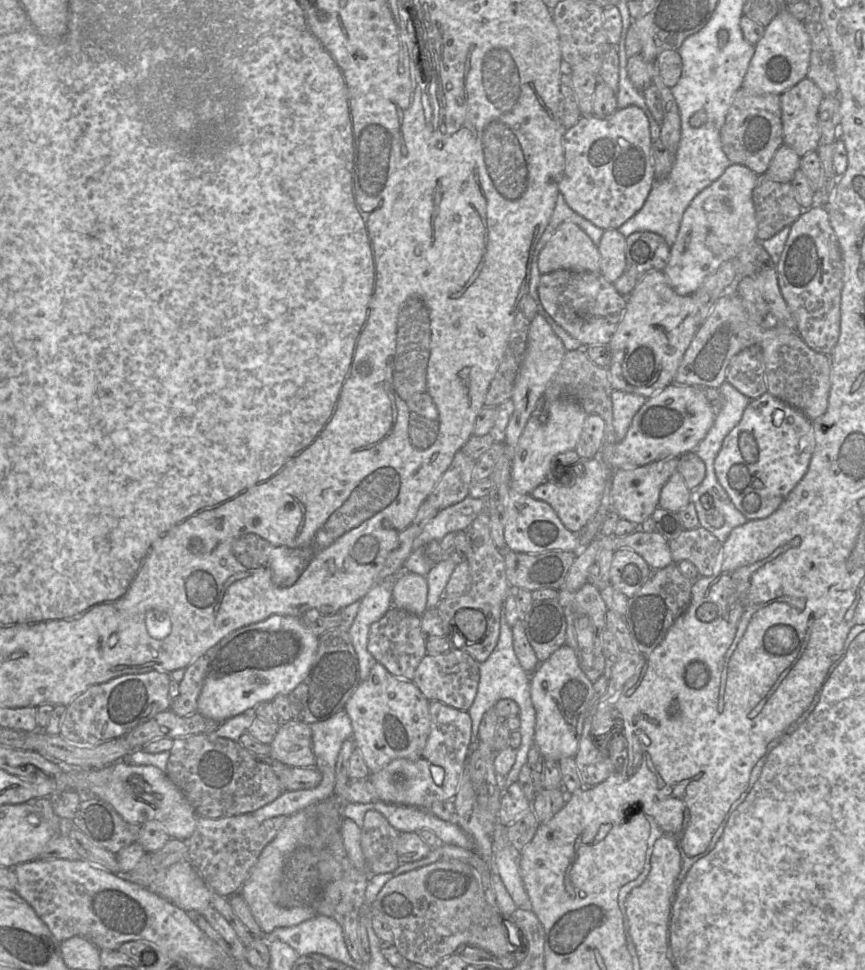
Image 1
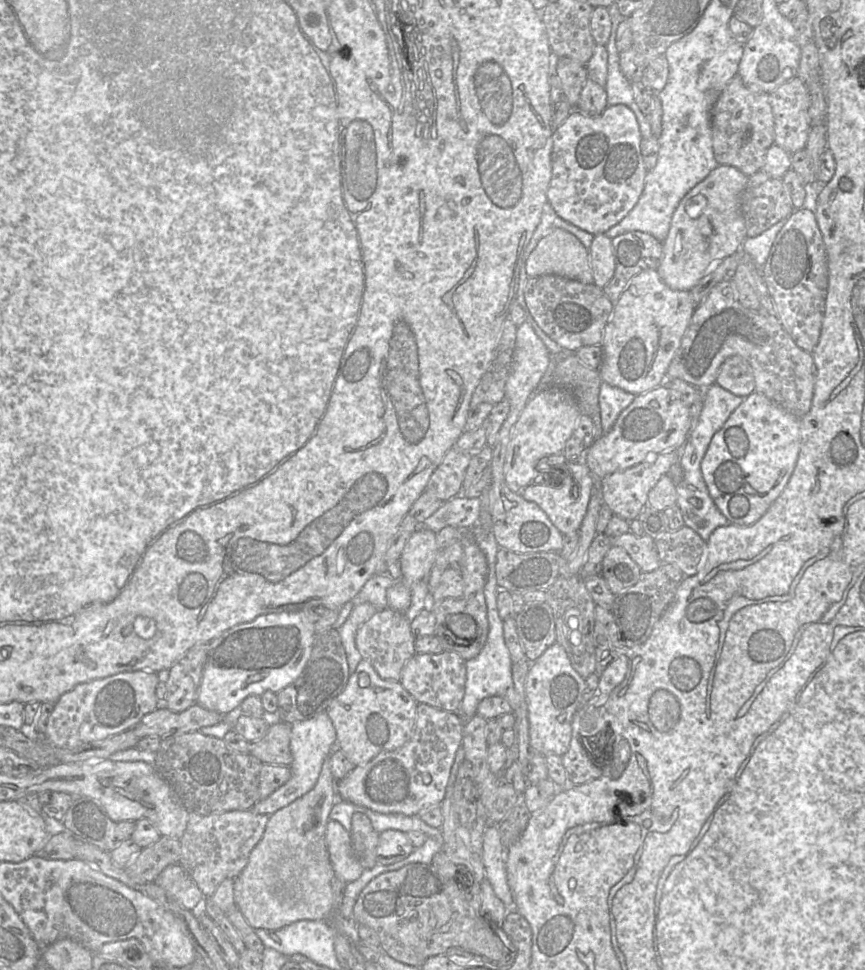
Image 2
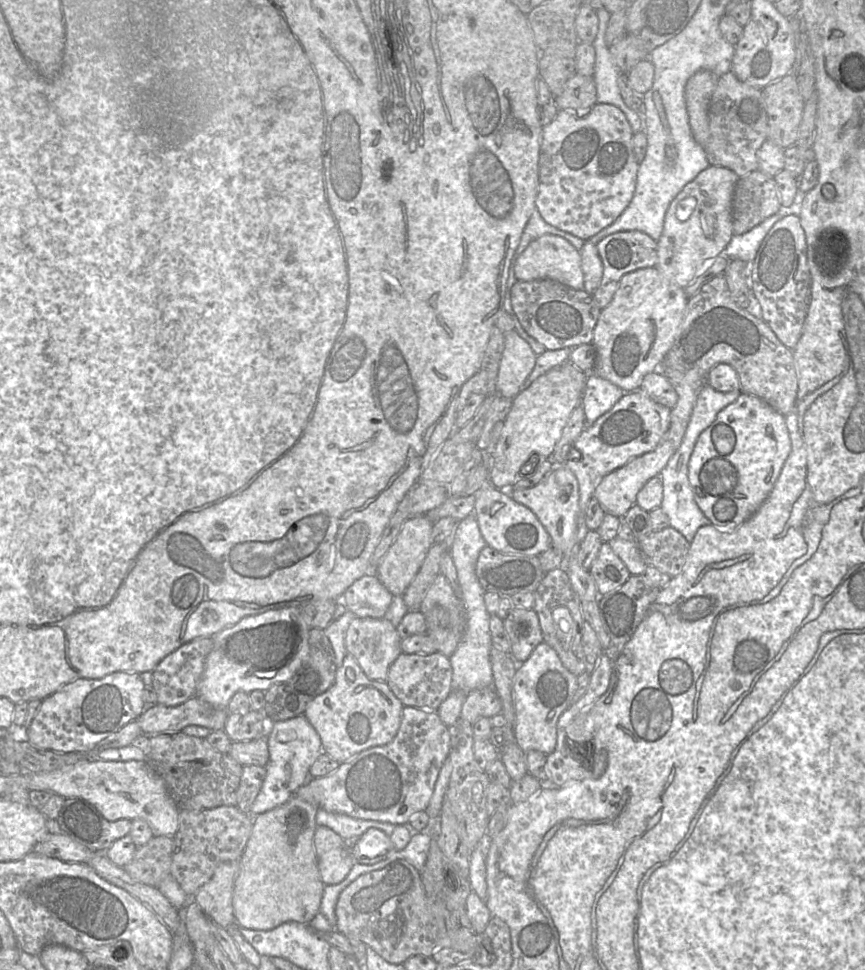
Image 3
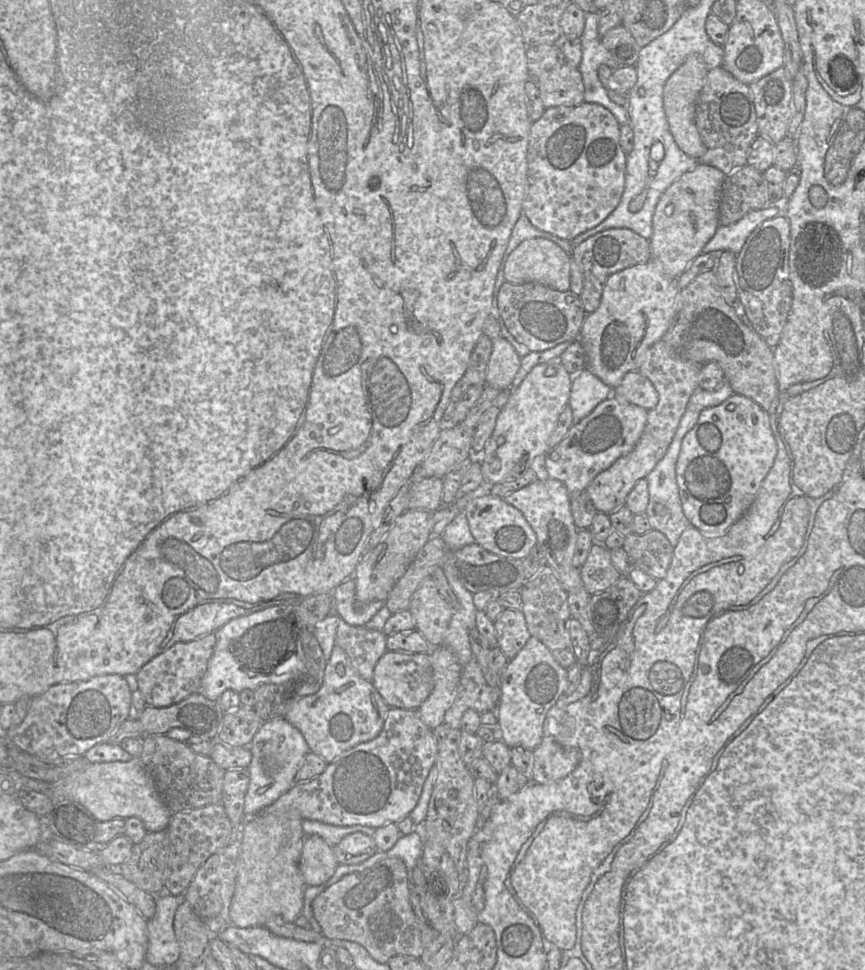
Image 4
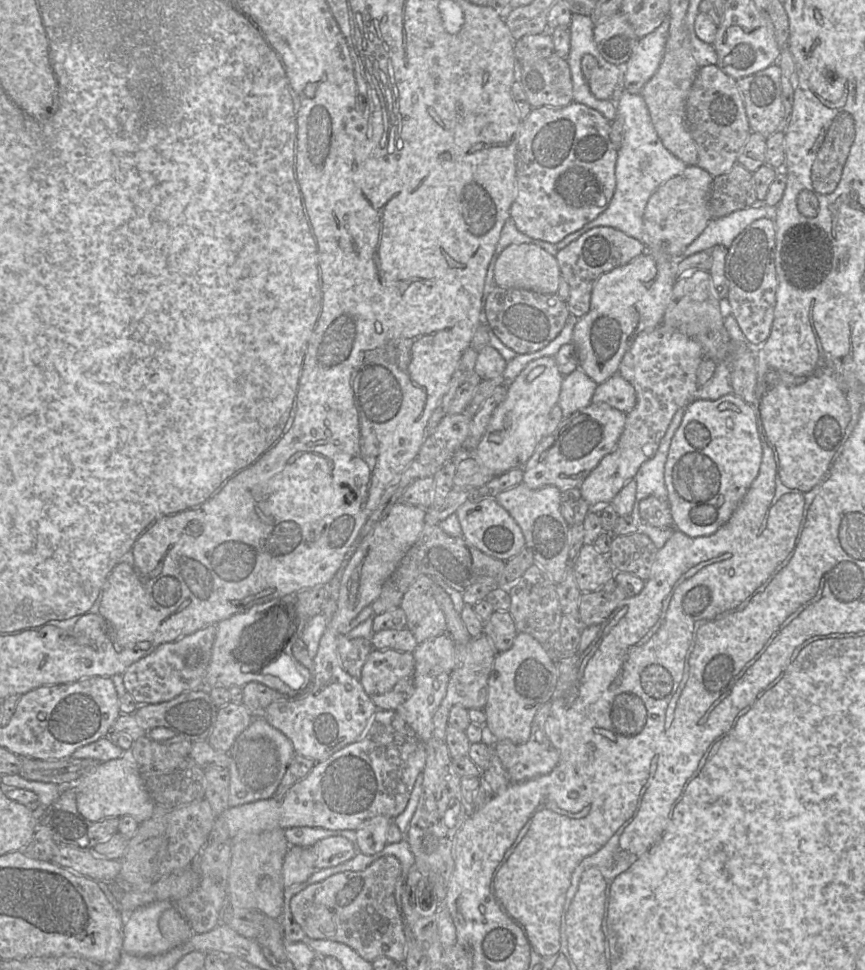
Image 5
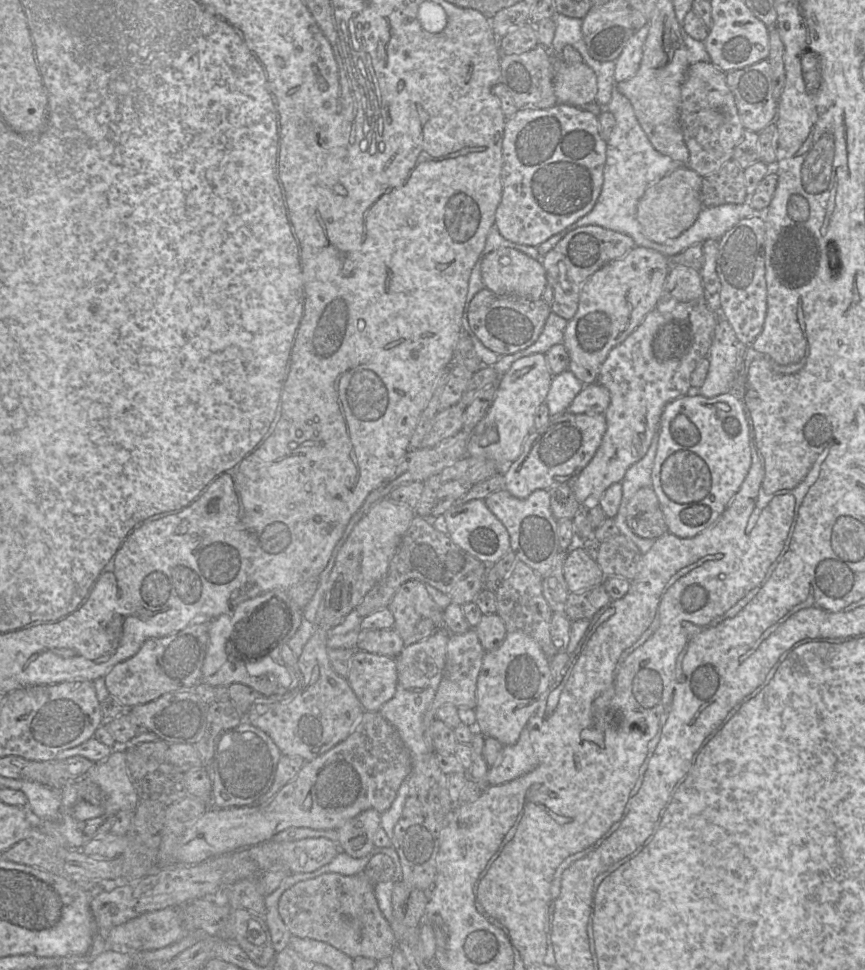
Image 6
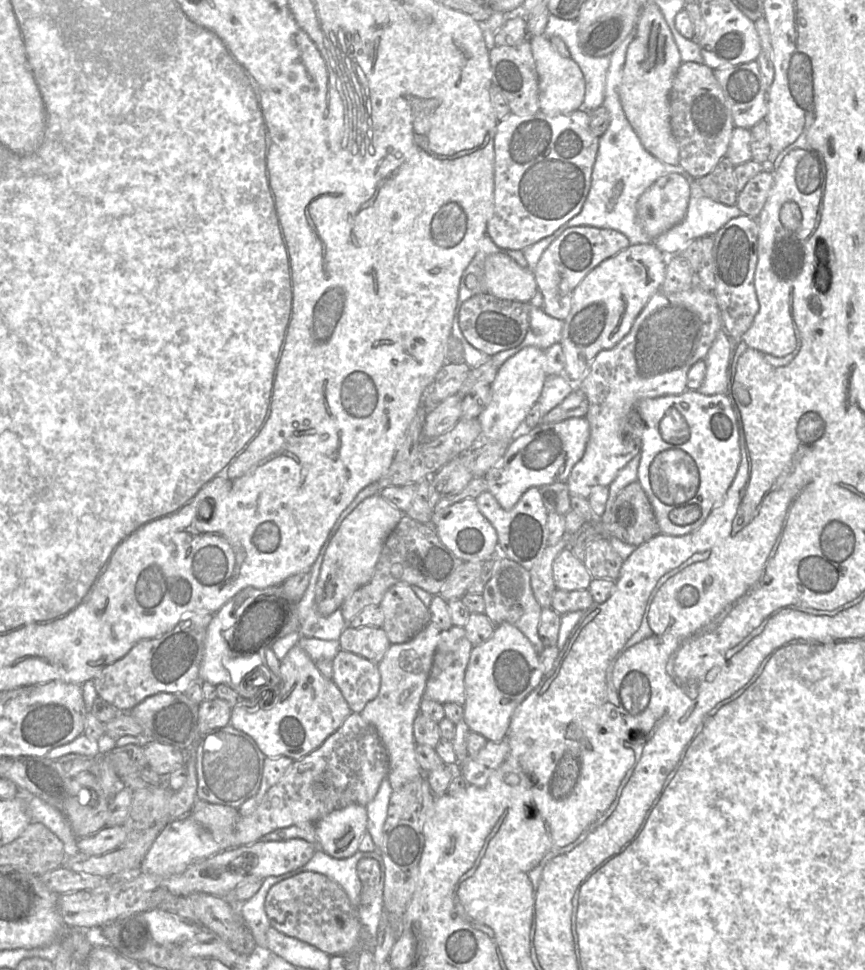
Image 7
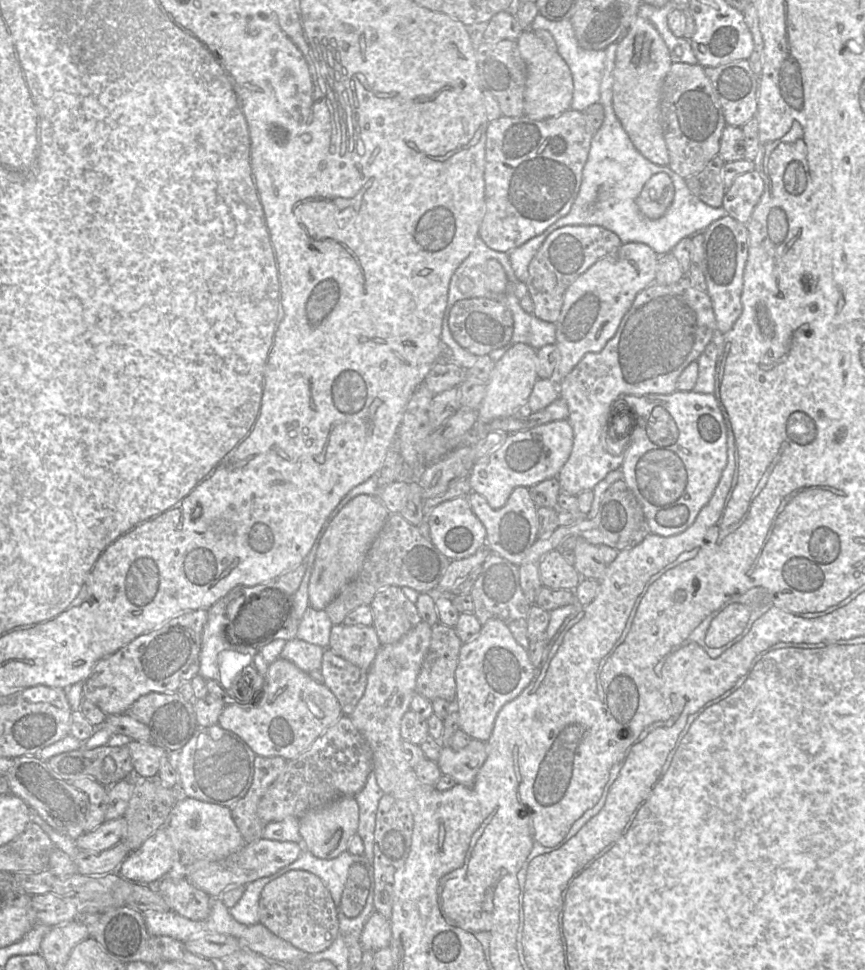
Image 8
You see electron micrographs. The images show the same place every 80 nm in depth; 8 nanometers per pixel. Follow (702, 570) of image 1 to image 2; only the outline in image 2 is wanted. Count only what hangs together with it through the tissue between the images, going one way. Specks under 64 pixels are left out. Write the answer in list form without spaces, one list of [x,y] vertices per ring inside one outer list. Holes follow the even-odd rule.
[[[682,527],[674,532],[651,536],[662,564],[673,565],[685,576],[695,575],[700,557],[706,546],[697,532]]]

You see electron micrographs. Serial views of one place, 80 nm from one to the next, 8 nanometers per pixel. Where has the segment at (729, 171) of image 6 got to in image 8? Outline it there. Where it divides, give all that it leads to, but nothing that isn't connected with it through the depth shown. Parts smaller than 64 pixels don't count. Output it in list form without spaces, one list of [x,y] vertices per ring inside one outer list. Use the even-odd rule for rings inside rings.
[[[719,156],[712,158],[699,173],[686,178],[690,192],[700,201],[713,208],[722,208],[726,187],[723,184],[722,168],[725,161]]]

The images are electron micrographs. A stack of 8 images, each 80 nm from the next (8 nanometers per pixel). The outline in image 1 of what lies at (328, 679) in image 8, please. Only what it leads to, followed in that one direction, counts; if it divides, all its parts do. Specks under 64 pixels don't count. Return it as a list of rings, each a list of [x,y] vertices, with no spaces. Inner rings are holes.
[[[452,649],[440,655],[427,654],[411,680],[429,701],[439,701],[458,710],[468,711],[473,704],[480,680],[480,662],[468,653]]]

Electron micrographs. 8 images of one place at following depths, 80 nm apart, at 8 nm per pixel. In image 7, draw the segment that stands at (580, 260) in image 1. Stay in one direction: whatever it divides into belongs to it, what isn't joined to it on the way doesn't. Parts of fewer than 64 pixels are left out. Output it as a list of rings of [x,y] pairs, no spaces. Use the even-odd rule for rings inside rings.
[[[503,253],[492,254],[486,258],[484,278],[487,292],[500,299],[529,302],[538,292],[533,271],[527,267],[521,267]]]

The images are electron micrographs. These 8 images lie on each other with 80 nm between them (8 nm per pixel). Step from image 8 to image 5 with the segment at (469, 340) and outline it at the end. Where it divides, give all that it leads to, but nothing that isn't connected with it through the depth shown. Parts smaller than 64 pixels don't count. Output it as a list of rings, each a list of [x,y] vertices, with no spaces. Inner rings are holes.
[[[493,264],[485,285],[483,322],[505,346],[517,354],[532,353],[546,347],[566,325],[571,314],[566,302],[557,294],[542,294],[528,289],[495,287]]]

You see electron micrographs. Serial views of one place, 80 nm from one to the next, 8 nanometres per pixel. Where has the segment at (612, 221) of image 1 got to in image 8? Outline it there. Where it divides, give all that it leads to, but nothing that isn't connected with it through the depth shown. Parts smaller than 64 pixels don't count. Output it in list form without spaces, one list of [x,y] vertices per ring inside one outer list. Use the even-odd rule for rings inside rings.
[[[571,109],[543,120],[522,115],[502,116],[489,122],[486,130],[484,171],[486,209],[479,227],[479,238],[492,250],[509,253],[544,233],[549,226],[567,215],[579,193],[592,137],[585,113]]]

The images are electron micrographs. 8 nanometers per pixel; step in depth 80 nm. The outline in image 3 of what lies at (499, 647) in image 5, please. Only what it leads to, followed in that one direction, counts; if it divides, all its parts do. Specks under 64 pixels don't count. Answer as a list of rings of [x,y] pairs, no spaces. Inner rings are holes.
[[[514,608],[503,619],[511,642],[511,654],[524,662],[543,641],[543,634],[536,611],[533,608]]]

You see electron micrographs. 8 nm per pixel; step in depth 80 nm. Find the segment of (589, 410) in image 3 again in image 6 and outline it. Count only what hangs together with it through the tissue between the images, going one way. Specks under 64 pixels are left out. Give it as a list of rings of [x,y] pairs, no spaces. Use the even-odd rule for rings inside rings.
[[[569,370],[553,376],[545,400],[550,415],[567,412],[568,407],[584,386],[585,384]]]

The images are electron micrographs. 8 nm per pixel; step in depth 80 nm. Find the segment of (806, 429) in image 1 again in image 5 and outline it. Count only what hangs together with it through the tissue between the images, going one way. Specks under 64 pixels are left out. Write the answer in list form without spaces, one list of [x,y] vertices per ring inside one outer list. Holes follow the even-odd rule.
[[[732,393],[717,400],[690,402],[685,407],[681,423],[672,438],[664,466],[667,501],[675,531],[689,537],[700,537],[712,535],[725,525],[758,476],[762,457],[757,415],[752,405]]]

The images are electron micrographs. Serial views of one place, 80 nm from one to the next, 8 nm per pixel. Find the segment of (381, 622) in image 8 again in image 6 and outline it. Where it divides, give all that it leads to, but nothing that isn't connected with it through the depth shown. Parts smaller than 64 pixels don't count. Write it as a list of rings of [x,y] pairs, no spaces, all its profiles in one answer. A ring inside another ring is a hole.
[[[409,580],[402,584],[393,596],[388,609],[394,617],[393,630],[402,638],[405,646],[419,642],[443,628],[441,608],[429,595],[426,584]]]

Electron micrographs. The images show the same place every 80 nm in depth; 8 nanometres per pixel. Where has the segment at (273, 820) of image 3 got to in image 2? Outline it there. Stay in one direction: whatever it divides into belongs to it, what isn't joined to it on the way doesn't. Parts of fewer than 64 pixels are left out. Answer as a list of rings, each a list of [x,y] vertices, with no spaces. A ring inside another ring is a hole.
[[[327,758],[315,786],[288,806],[269,816],[261,840],[251,851],[246,867],[235,879],[235,904],[251,927],[281,929],[297,921],[327,919],[336,911],[340,897],[333,888],[335,873],[326,848],[325,831],[330,821],[330,812],[339,801],[337,779],[331,773]]]

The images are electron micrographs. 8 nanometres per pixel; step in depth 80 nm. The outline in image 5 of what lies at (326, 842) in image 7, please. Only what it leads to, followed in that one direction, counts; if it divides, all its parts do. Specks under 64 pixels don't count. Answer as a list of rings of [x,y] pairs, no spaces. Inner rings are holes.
[[[375,816],[363,822],[355,830],[354,844],[358,854],[374,855],[383,850],[387,843],[387,833],[391,819]]]

